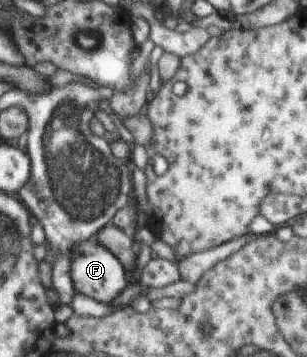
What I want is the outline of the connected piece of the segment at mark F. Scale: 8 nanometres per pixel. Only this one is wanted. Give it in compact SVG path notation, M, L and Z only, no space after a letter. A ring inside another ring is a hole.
M95 237L72 249L72 282L76 291L108 304L126 285L123 264Z

